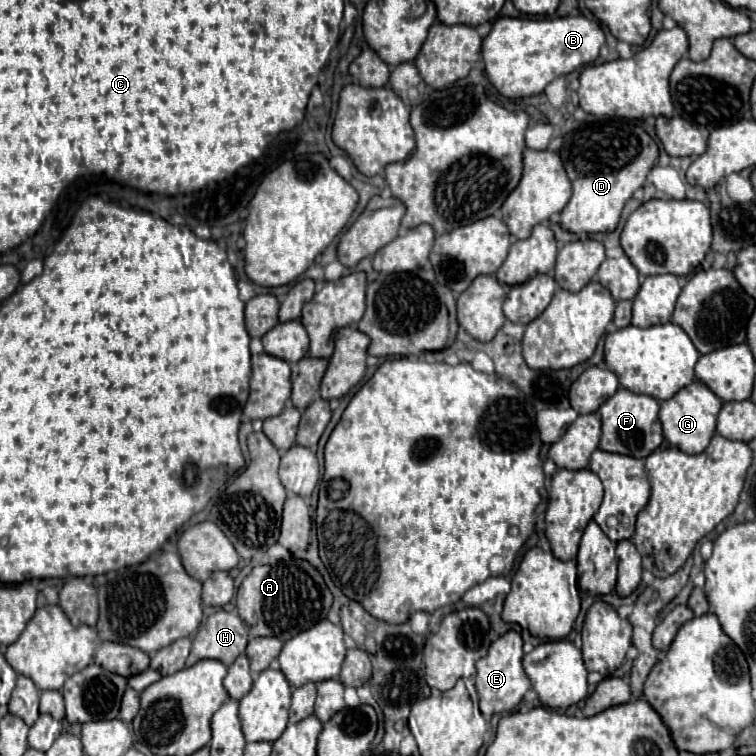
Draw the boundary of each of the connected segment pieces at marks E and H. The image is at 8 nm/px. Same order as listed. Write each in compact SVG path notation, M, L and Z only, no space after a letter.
M508 631L498 637L486 657L476 663L476 691L480 697L480 711L484 717L492 717L494 713L512 711L530 689L530 681L522 669L522 637L516 631Z
M216 611L206 619L204 627L198 629L186 667L200 659L218 659L228 667L238 655L244 653L246 643L248 631L242 619L234 611Z

